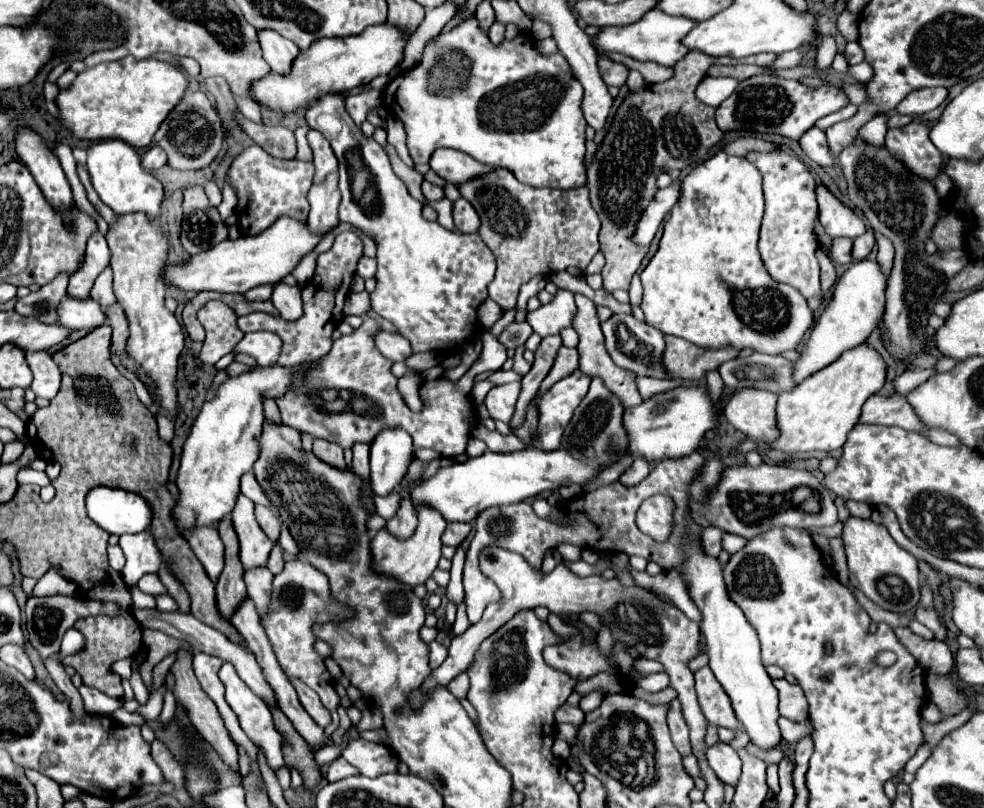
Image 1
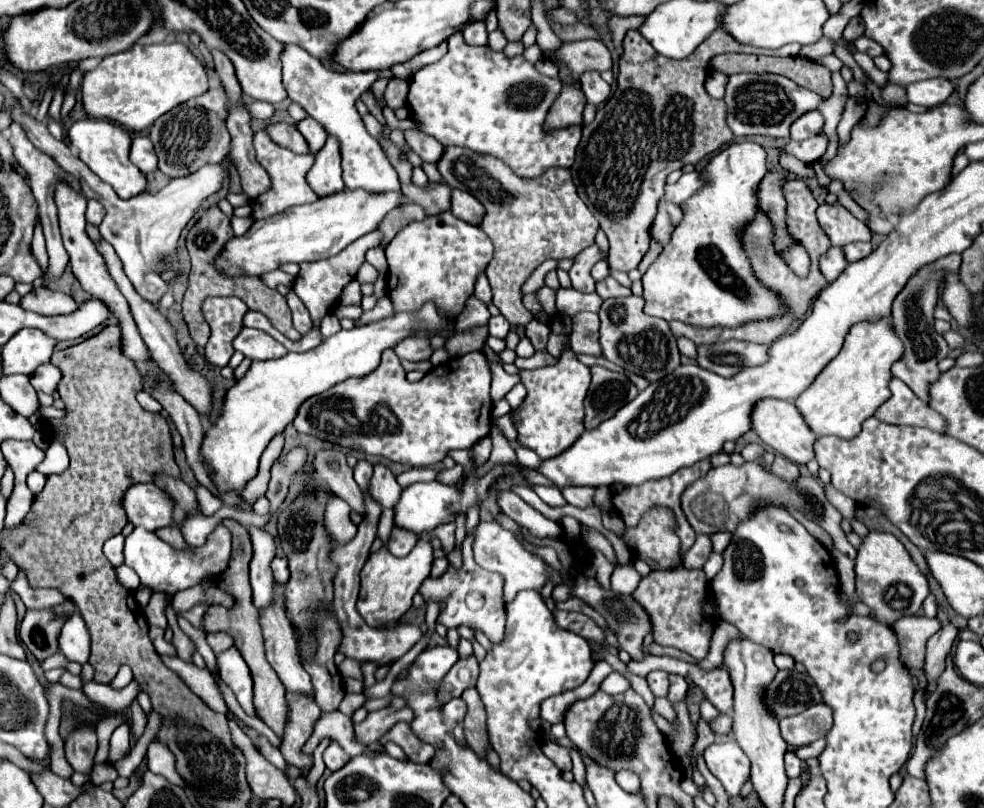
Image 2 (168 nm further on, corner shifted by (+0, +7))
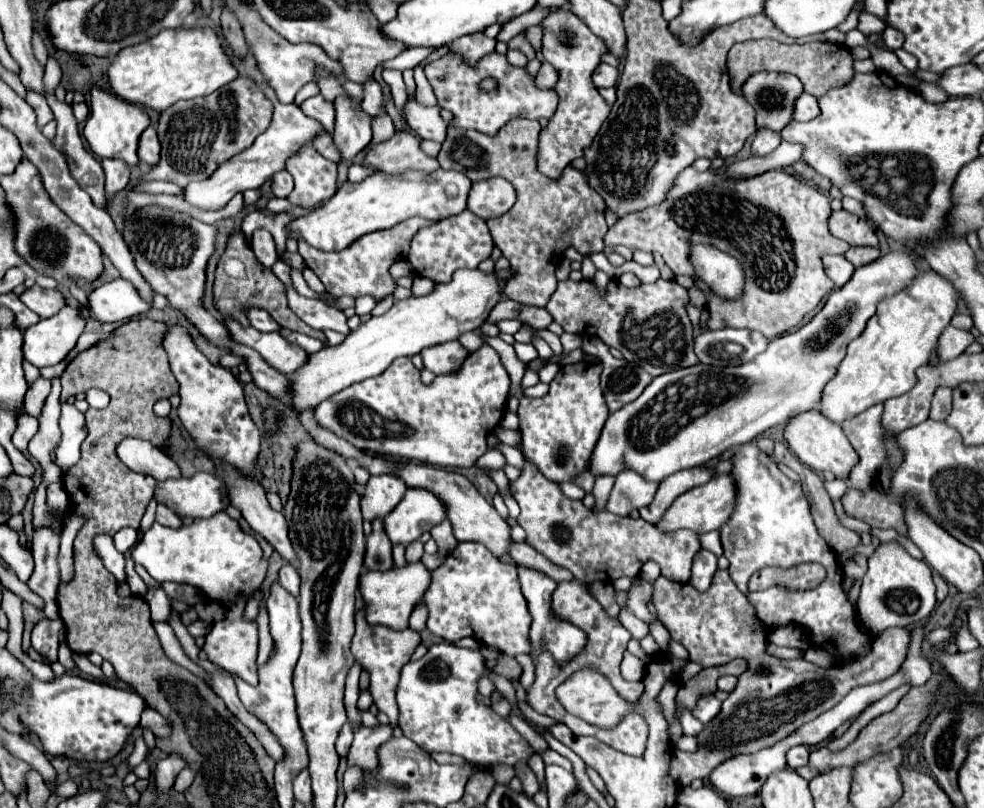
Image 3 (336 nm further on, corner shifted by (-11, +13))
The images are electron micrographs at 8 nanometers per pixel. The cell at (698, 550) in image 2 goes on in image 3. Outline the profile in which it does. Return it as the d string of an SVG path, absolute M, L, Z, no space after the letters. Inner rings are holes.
M701 549L695 559L693 559L693 569L691 569L691 585L697 591L707 591L711 587L711 579L717 571L717 557L711 551Z

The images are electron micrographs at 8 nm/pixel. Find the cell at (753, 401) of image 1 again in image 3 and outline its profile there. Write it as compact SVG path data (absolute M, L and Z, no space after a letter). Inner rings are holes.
M805 411L793 419L789 419L785 427L785 439L791 447L791 451L813 471L831 471L835 479L847 479L849 471L855 467L855 461L859 461L859 455L847 441L847 437L841 431L841 425L829 421L819 411Z

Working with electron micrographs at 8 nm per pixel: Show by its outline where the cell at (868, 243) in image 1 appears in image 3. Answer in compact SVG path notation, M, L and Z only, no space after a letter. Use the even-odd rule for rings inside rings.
M851 247L845 253L847 259L851 259L851 263L855 267L863 267L867 263L873 263L875 259L879 259L879 249L877 247Z

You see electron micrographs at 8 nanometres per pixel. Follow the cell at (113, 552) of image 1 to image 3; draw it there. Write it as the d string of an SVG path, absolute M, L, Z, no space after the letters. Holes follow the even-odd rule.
M121 529L113 539L115 539L115 547L117 547L117 551L125 553L125 551L135 543L135 539L137 539L137 531L135 531L135 529Z

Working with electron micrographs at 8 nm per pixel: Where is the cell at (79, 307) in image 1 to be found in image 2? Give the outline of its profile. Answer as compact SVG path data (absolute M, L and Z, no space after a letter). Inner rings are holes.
M48 287L30 291L28 295L22 297L20 305L40 315L68 315L80 307L80 303L72 295L64 291L52 291Z

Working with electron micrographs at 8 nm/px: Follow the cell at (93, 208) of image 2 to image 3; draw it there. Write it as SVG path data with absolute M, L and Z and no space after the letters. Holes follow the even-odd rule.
M101 159L101 165L105 169L105 191L109 197L113 197L115 193L123 191L129 183L129 167L127 163L123 163L123 159Z

